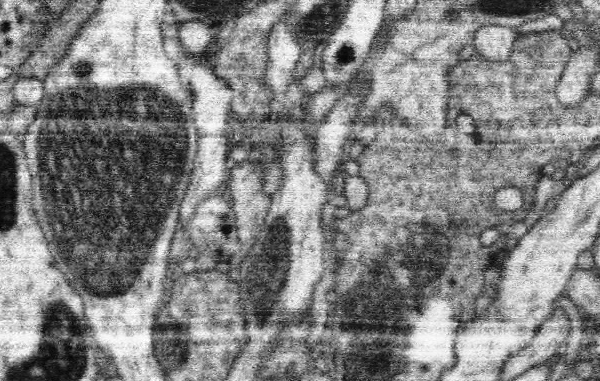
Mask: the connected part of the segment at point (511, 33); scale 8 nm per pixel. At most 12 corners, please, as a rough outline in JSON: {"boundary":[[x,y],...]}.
{"boundary":[[483,25],[472,45],[484,61],[509,61],[514,28]]}

